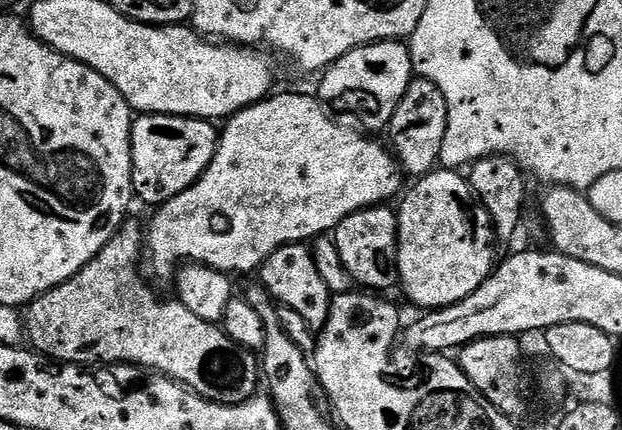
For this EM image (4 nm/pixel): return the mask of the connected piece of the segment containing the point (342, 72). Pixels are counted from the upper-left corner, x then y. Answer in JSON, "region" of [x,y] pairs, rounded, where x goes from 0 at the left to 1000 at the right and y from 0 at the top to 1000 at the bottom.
{"region":[[[614,93],[561,116],[539,149],[518,170],[510,223],[527,244],[540,242],[551,260],[566,260],[592,309],[609,312],[624,295],[664,184],[661,114],[640,93]]]}

